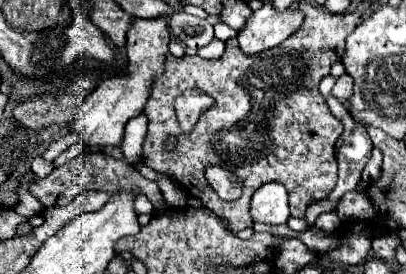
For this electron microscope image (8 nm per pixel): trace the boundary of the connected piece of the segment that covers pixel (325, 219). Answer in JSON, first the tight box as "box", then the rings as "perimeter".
{"box":[316,212,342,232],"perimeter":[[[324,212],[316,220],[316,228],[324,230],[324,232],[336,232],[340,228],[340,224],[342,222],[340,222],[340,218],[338,218],[336,212]]]}

